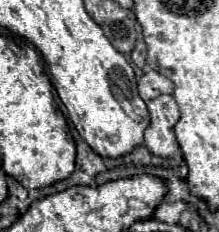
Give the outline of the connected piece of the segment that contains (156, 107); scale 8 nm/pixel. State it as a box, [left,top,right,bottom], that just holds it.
[144,94,180,158]

